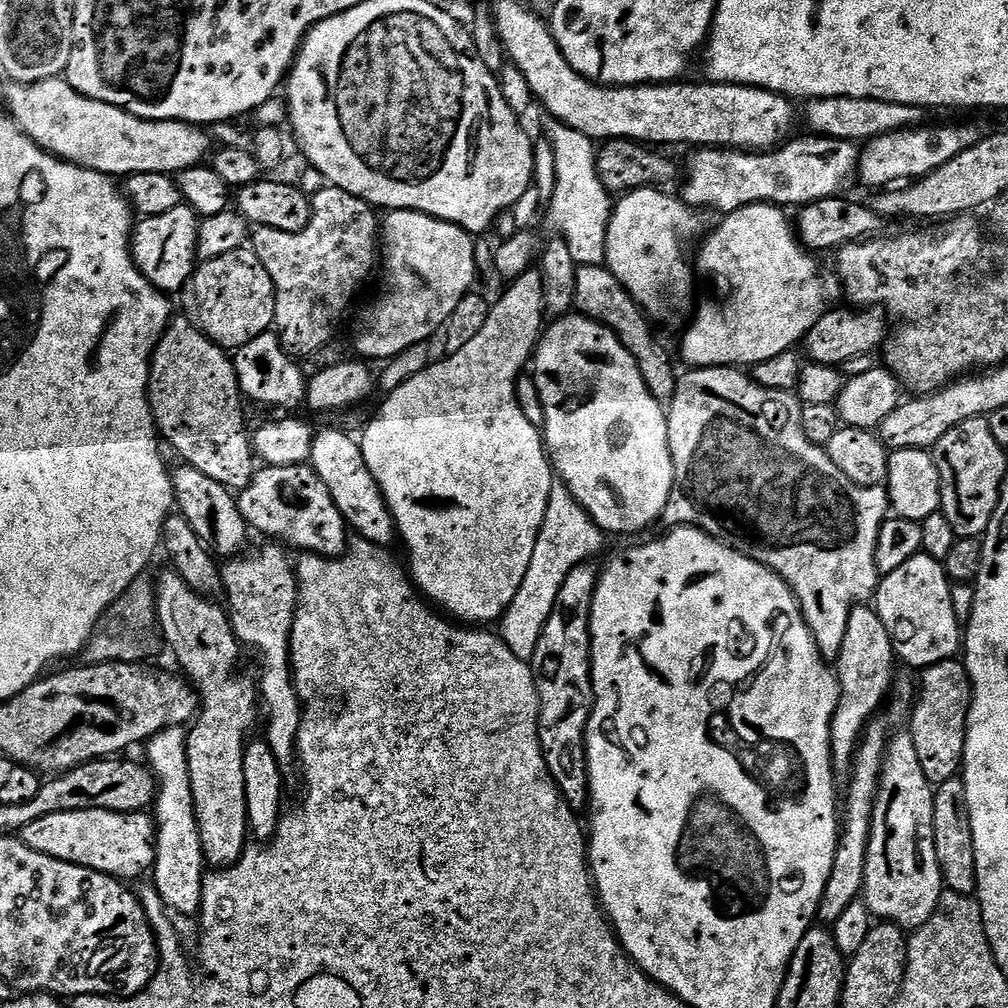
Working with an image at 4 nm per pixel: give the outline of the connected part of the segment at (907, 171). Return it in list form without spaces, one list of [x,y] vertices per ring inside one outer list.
[[[931,122],[923,126],[882,134],[863,145],[858,165],[859,183],[869,184],[872,190],[880,190],[885,186],[911,182],[938,170],[938,166],[950,162],[950,158],[958,158],[962,150],[974,146],[981,138],[982,132],[972,124],[931,124]]]

